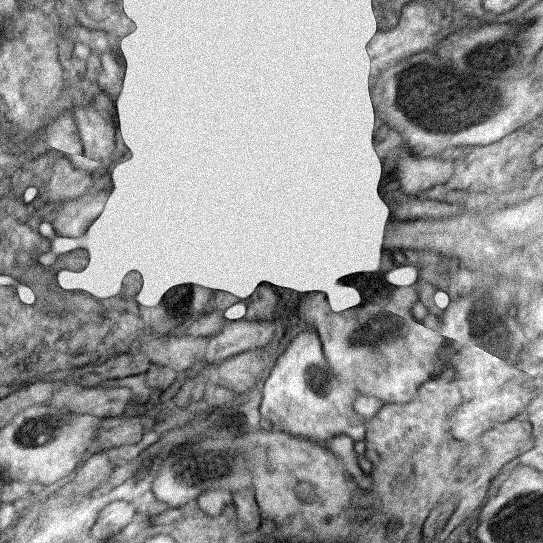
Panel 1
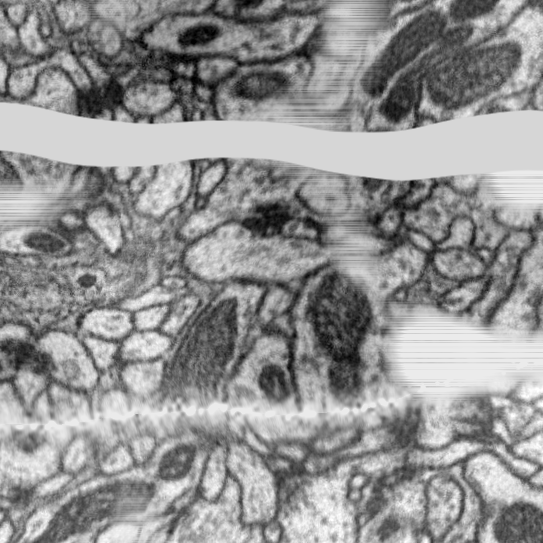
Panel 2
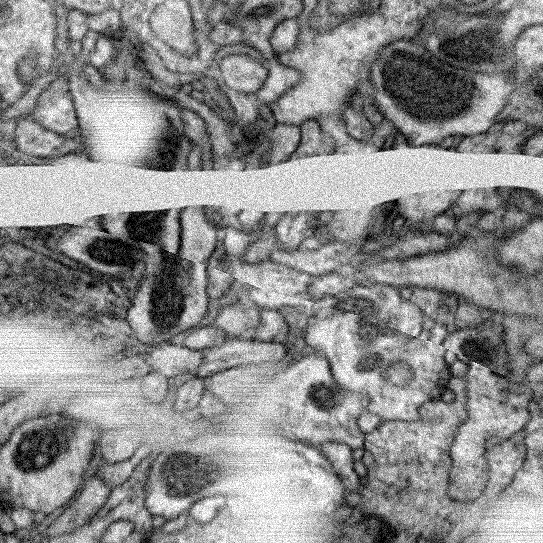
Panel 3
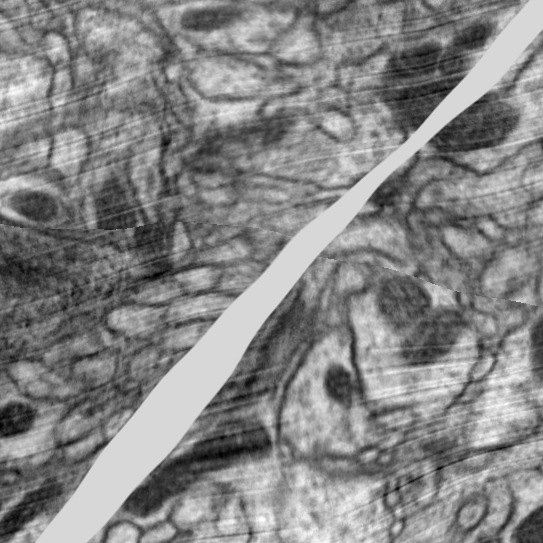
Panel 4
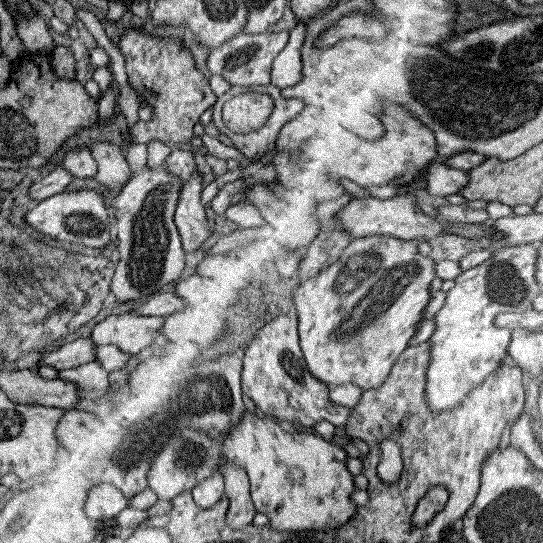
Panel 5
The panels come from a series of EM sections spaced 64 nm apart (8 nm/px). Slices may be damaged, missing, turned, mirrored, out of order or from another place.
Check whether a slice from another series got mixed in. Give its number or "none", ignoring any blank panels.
none

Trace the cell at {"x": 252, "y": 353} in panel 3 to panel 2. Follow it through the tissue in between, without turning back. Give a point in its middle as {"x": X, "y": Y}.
{"x": 141, "y": 345}

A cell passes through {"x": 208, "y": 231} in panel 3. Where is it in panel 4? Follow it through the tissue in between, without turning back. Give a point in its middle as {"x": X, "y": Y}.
{"x": 146, "y": 158}

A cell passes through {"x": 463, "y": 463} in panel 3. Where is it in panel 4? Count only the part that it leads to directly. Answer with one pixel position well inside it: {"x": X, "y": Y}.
{"x": 540, "y": 355}

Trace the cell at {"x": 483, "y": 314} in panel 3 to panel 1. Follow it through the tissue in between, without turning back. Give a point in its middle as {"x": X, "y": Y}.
{"x": 467, "y": 282}

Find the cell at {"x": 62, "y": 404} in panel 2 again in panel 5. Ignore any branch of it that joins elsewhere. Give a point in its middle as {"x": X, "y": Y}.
{"x": 95, "y": 378}

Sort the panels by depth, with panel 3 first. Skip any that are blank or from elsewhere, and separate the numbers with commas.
3, 1, 5, 4, 2

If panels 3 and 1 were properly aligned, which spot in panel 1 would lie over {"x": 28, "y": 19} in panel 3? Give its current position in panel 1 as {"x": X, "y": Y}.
{"x": 31, "y": 33}

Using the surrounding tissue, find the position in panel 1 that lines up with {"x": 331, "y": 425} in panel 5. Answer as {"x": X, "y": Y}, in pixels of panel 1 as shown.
{"x": 349, "y": 438}

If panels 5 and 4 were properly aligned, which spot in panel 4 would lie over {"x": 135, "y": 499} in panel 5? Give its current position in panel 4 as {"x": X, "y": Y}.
{"x": 155, "y": 534}

